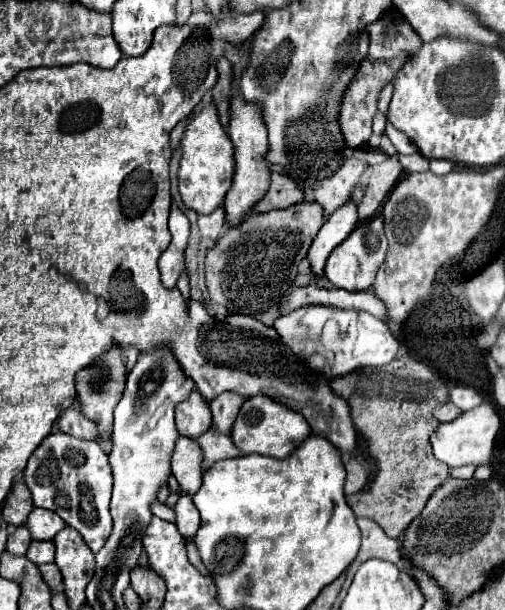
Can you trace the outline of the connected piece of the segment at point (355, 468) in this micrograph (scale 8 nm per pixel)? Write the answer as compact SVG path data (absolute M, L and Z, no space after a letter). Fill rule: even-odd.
M351 458L347 464L345 464L345 470L347 470L347 480L345 480L345 494L355 494L359 490L365 488L367 480L369 480L369 472L365 468L365 464L359 460L359 458Z

